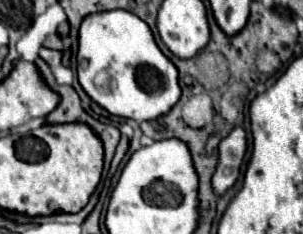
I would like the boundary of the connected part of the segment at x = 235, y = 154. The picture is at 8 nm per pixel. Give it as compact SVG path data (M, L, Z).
M235 127L225 139L219 143L219 161L215 167L215 173L211 177L211 185L215 195L223 195L239 177L239 169L243 163L247 151L247 139L245 129Z

